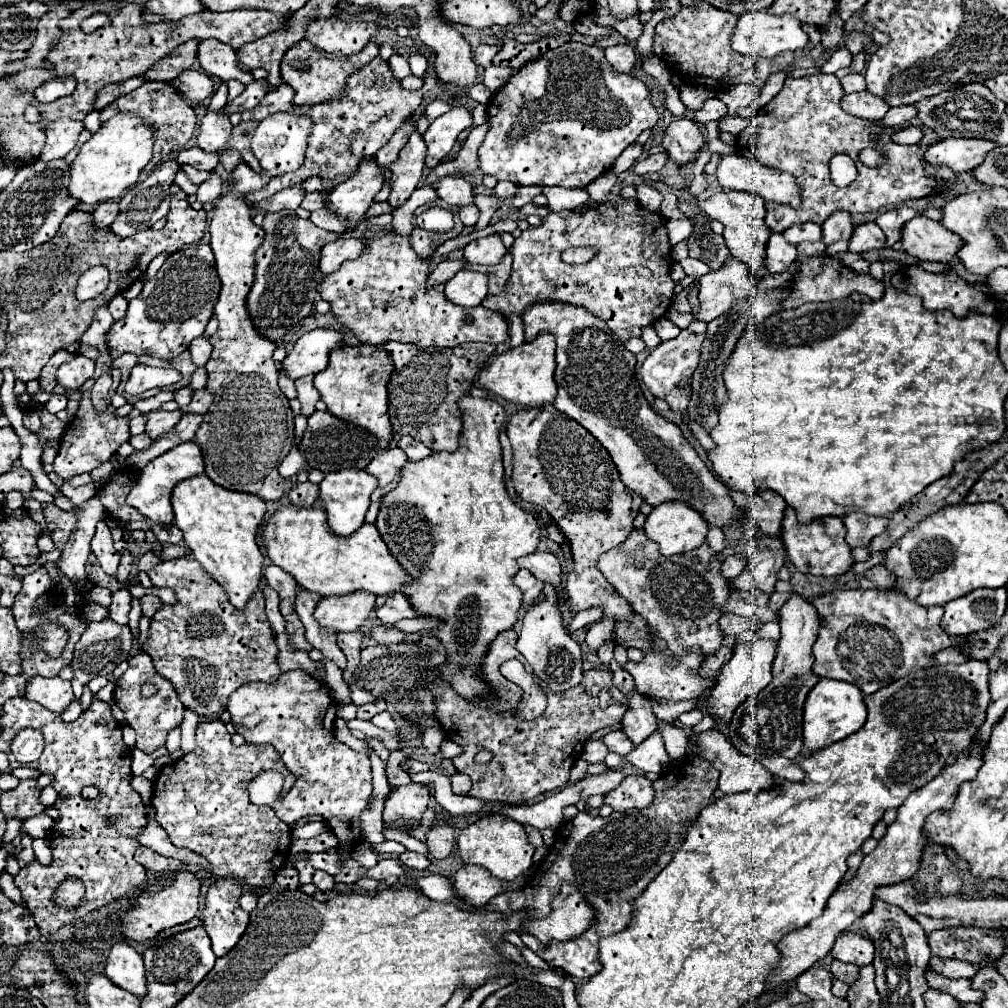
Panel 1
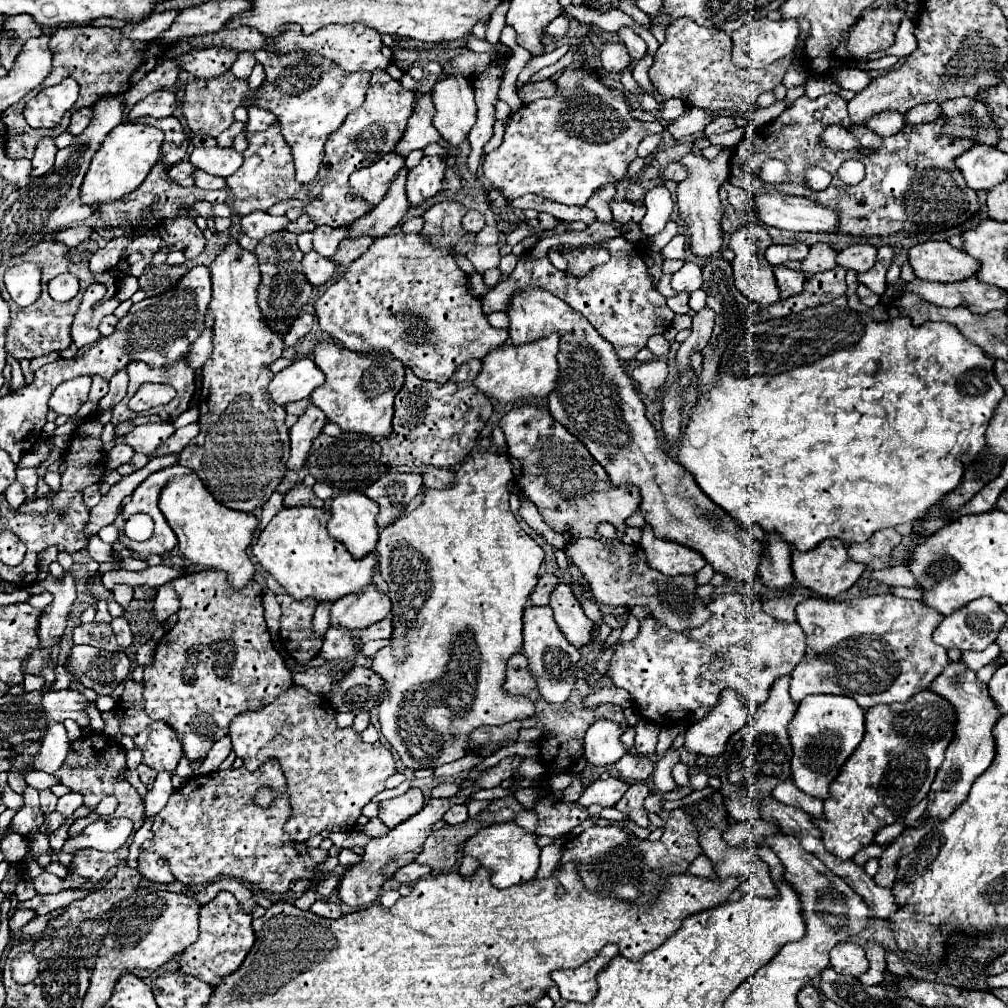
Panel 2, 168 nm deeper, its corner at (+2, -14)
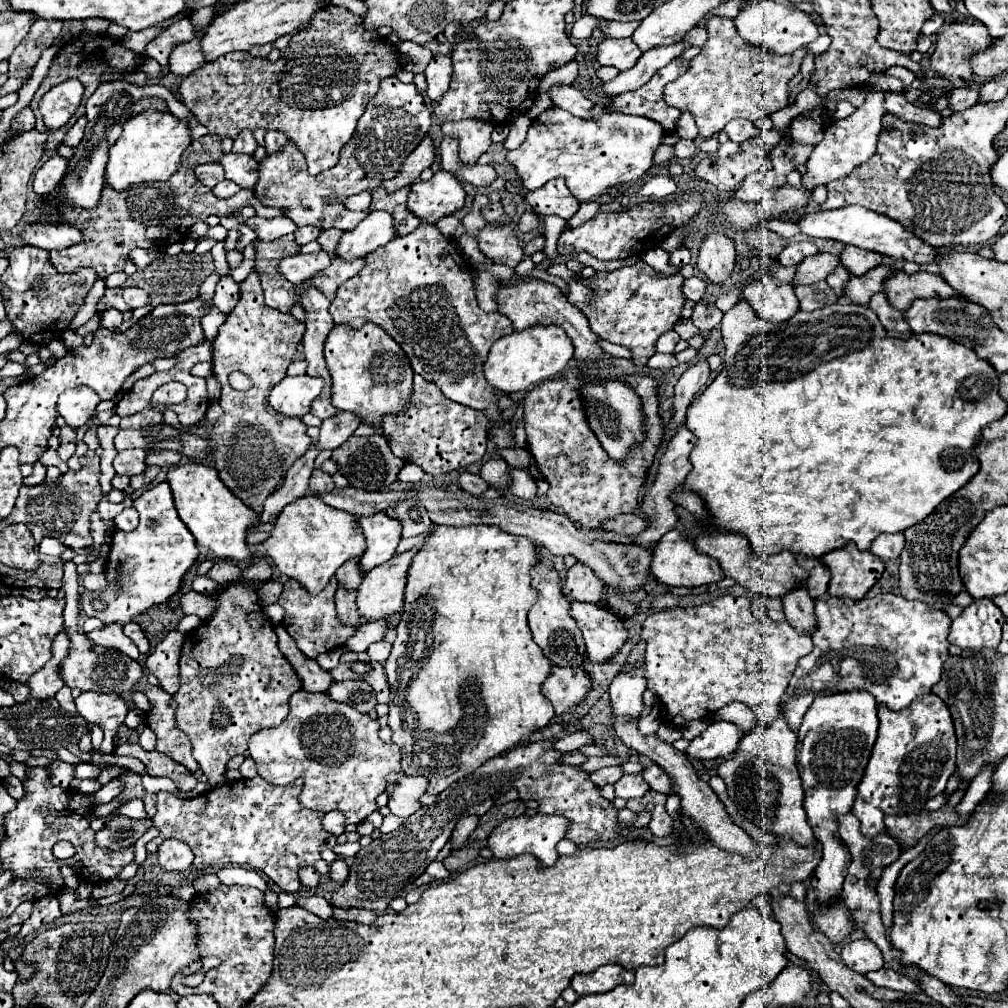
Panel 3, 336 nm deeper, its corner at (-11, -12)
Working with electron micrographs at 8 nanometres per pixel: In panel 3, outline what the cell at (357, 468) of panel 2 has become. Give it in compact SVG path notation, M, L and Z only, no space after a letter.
M374 433L370 437L354 437L352 435L350 441L344 441L344 445L340 445L338 449L332 451L330 459L338 465L338 471L348 479L348 483L352 487L368 489L368 491L388 489L388 485L392 485L396 481L398 471L404 465L404 461L400 457L392 455L388 441L378 433Z

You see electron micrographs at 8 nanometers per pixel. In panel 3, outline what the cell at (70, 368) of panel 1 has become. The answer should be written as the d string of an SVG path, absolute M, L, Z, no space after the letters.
M82 385L82 387L68 389L60 395L58 413L66 419L66 425L78 429L94 415L94 409L98 403L100 403L98 393Z

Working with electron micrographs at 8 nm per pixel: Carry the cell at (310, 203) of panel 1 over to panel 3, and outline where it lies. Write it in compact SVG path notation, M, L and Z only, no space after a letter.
M298 227L296 229L296 233L294 233L294 237L296 237L296 243L298 245L306 245L306 243L310 243L310 241L314 241L314 239L318 239L318 235L320 235L320 229L316 229L316 227Z

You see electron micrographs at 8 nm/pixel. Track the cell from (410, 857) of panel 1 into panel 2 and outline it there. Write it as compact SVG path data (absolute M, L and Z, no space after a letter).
M411 863L411 865L407 865L407 867L403 867L403 869L399 869L397 873L395 873L395 881L399 881L399 883L415 883L415 881L419 881L419 879L423 879L423 877L427 877L427 875L431 875L431 867L427 867L427 865L421 865L421 863Z

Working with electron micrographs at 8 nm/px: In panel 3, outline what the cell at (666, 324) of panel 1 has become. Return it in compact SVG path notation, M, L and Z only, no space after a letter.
M668 331L668 333L660 335L656 349L658 349L660 353L674 353L674 349L676 349L676 343L678 343L678 341L680 341L680 335L678 335L676 331Z

